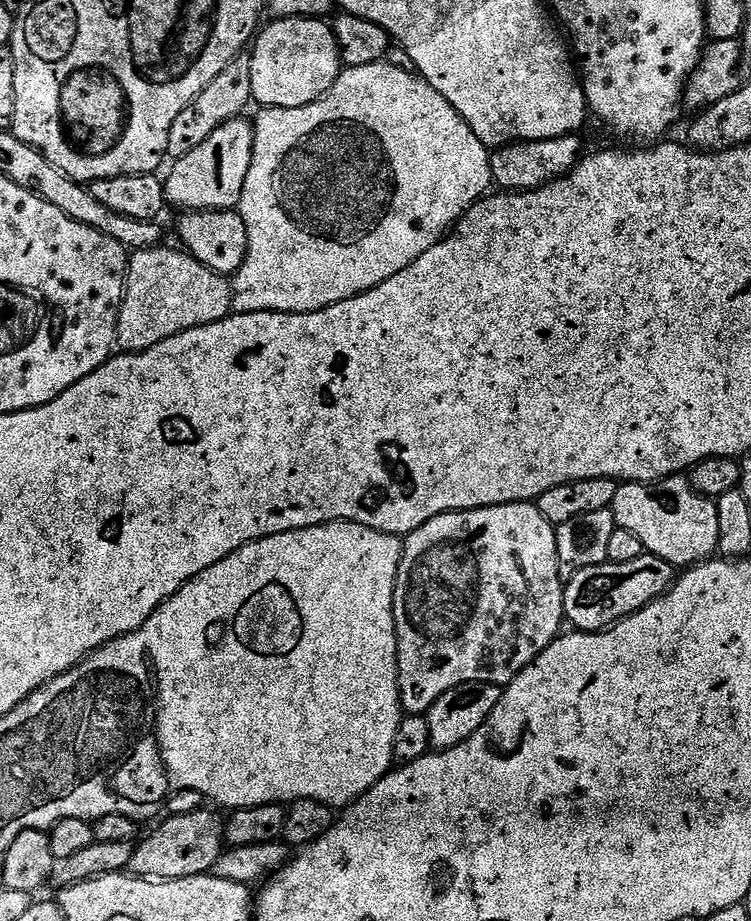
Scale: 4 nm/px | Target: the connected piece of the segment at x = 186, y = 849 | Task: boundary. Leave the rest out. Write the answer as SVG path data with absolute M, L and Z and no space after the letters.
M184 812L181 816L172 816L161 822L157 832L142 840L133 847L127 871L145 880L177 880L211 873L226 848L224 824L212 812Z

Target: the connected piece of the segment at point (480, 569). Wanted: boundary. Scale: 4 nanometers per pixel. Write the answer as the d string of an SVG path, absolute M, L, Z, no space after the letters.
M535 503L499 504L489 508L475 508L469 512L447 512L426 522L414 530L403 541L404 552L400 555L400 565L394 586L392 613L396 623L396 671L400 681L400 702L403 711L408 714L424 714L442 694L452 688L463 688L474 684L495 684L507 686L526 666L530 666L556 641L565 627L564 589L565 581L560 581L562 565L558 558L556 528L540 513Z

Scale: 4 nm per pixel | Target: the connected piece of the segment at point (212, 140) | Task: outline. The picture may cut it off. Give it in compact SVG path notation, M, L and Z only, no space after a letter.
M237 118L218 126L218 130L214 130L214 134L210 134L210 138L206 138L206 142L198 146L198 150L190 150L190 154L186 154L181 160L171 165L172 173L164 180L164 194L167 203L177 204L180 210L194 212L226 212L239 209L253 150L254 124L251 119Z

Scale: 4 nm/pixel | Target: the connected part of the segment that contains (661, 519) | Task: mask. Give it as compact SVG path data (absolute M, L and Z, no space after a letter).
M683 475L670 476L667 480L660 480L656 484L621 483L614 494L611 510L617 528L630 530L630 534L635 534L638 542L642 542L645 553L662 558L667 564L671 564L673 569L687 570L694 564L703 564L719 549L716 500L697 495Z

